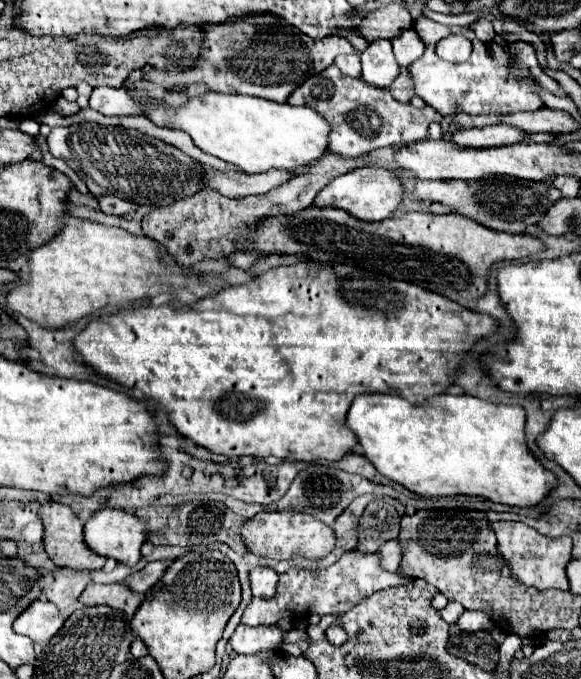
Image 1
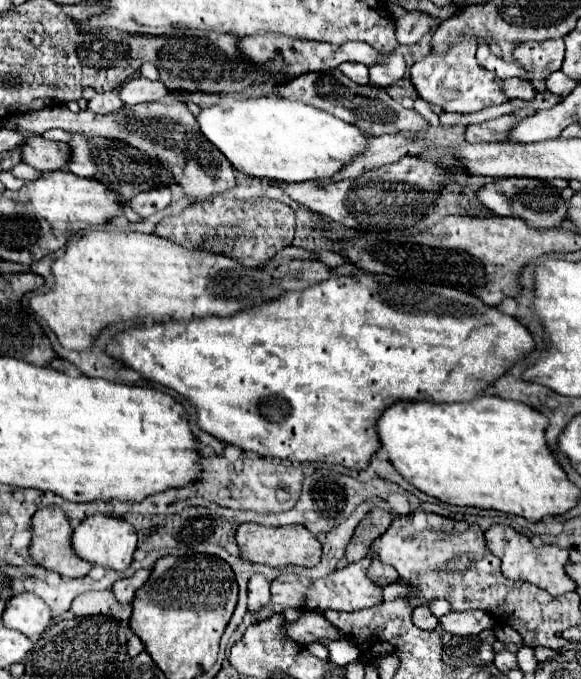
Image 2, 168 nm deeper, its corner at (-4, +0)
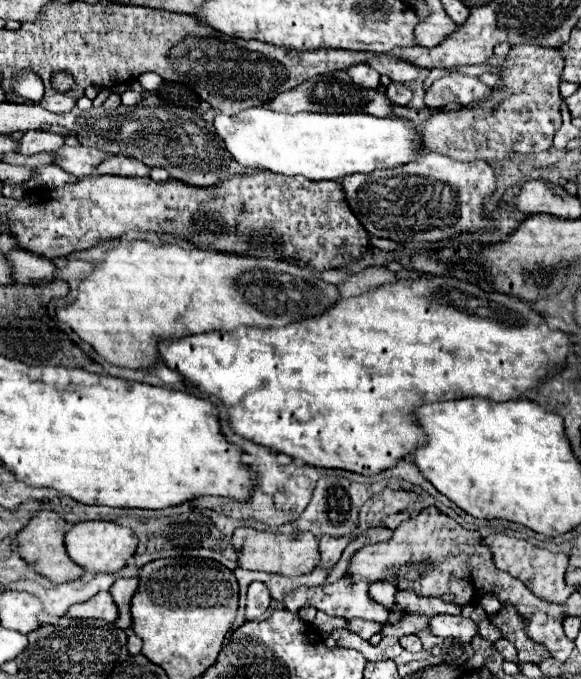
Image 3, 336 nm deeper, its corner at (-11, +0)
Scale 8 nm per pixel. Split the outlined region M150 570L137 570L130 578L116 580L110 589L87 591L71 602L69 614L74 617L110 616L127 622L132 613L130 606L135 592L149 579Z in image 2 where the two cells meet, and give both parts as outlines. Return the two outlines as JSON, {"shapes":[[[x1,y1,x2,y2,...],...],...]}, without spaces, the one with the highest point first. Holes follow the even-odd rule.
{"shapes":[[[137,570,130,578,116,580,110,590,119,604,130,605,135,592,149,579,150,570]],[[110,589,87,591,77,596,71,602,69,611,69,614,74,617,102,615,125,623,129,621,131,613,132,607,117,603]]]}

